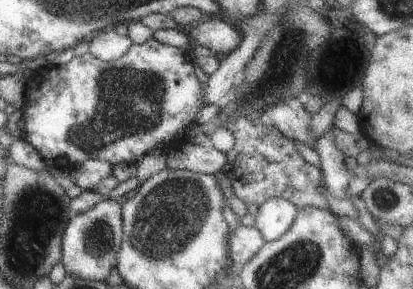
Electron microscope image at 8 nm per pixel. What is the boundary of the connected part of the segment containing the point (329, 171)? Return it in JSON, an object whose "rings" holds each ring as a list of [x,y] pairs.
{"rings":[[[326,130],[318,138],[314,149],[320,156],[320,168],[326,180],[326,190],[338,198],[345,198],[345,188],[351,176],[345,165],[347,156],[338,148],[335,134]]]}

